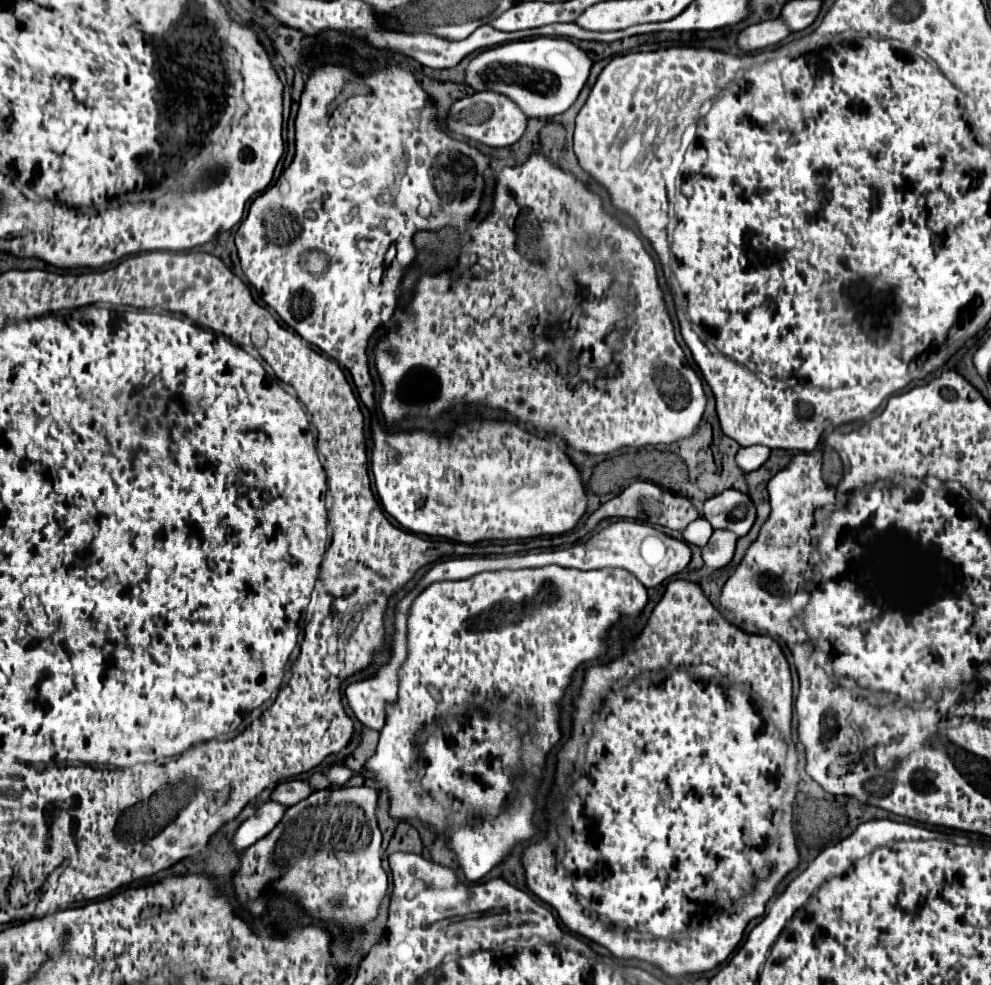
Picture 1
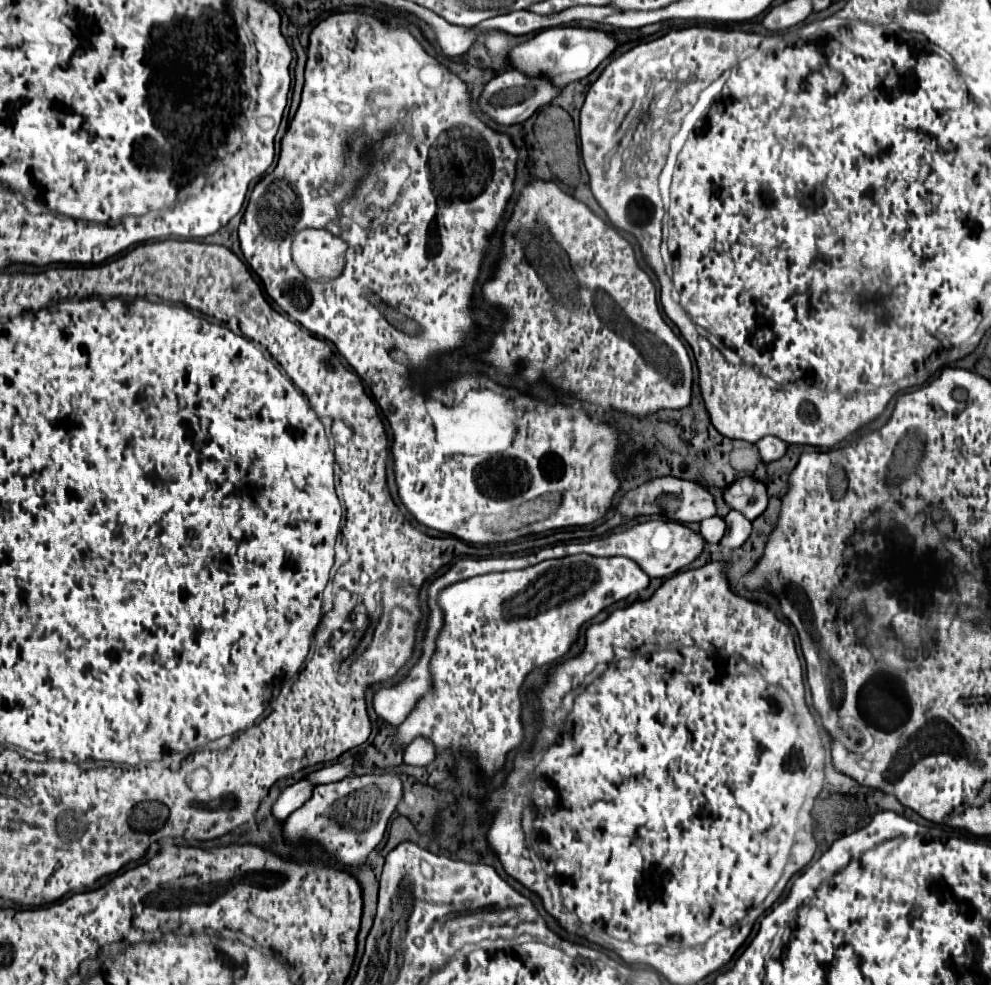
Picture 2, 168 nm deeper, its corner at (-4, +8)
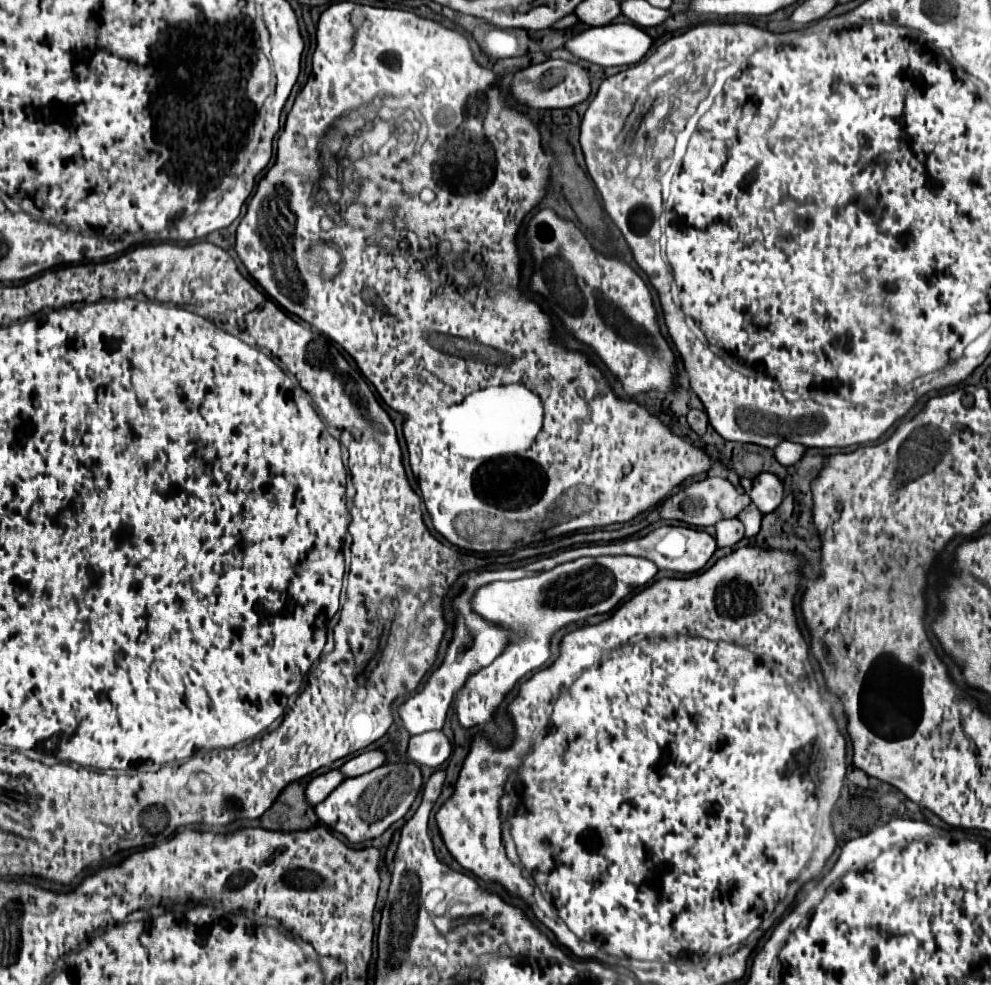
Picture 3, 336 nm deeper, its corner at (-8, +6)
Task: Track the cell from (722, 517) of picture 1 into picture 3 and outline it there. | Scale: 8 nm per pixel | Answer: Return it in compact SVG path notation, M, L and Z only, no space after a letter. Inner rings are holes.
M761 473L753 479L751 501L761 509L761 513L769 513L777 509L783 501L783 481L773 473Z

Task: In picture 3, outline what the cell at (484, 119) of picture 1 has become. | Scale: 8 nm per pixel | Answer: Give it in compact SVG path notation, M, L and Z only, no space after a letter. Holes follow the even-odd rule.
M549 59L545 63L531 65L519 71L513 79L511 91L521 103L535 109L567 109L583 103L589 97L591 79L589 79L589 71L577 63L563 59Z

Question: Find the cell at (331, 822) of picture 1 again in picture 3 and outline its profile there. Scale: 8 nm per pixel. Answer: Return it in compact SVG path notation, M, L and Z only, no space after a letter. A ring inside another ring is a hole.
M385 763L365 775L343 781L325 801L315 807L315 811L321 823L347 837L351 845L357 845L383 835L395 821L403 819L421 791L421 785L423 775L417 763Z

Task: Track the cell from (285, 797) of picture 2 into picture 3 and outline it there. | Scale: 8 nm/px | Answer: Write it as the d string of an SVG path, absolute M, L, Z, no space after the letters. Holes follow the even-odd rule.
M339 769L315 777L315 779L307 785L307 791L305 791L307 801L309 801L311 805L321 803L321 801L323 801L333 789L337 789L339 783L343 783L343 781L345 781L345 775L343 775Z

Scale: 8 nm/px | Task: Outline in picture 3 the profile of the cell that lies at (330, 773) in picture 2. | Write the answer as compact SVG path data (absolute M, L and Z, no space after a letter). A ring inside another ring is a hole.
M375 749L375 751L365 751L365 753L359 753L357 757L349 759L341 771L345 773L345 777L359 777L363 773L369 773L373 769L377 769L379 765L383 765L387 759L387 755L381 751L381 749Z

